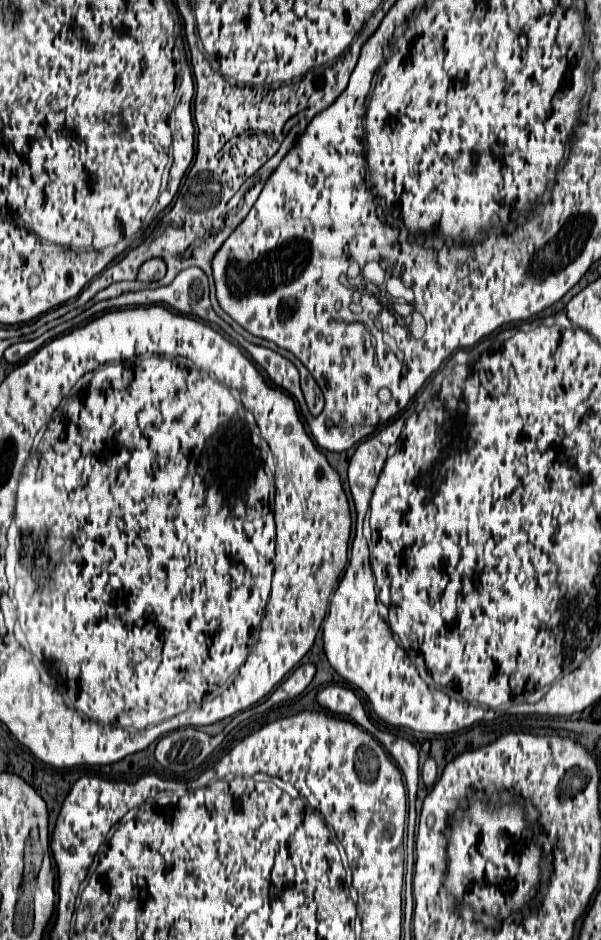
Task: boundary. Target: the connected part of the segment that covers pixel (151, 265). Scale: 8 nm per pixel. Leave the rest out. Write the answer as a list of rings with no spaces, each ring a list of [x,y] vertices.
[[[152,258],[152,260],[146,260],[146,262],[140,266],[136,280],[140,280],[140,282],[154,282],[154,280],[164,278],[164,272],[166,272],[164,260]]]

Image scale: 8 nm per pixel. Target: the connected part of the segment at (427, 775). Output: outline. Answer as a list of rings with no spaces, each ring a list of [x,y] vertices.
[[[428,758],[422,766],[422,780],[426,786],[434,786],[436,782],[436,762],[432,758]]]

